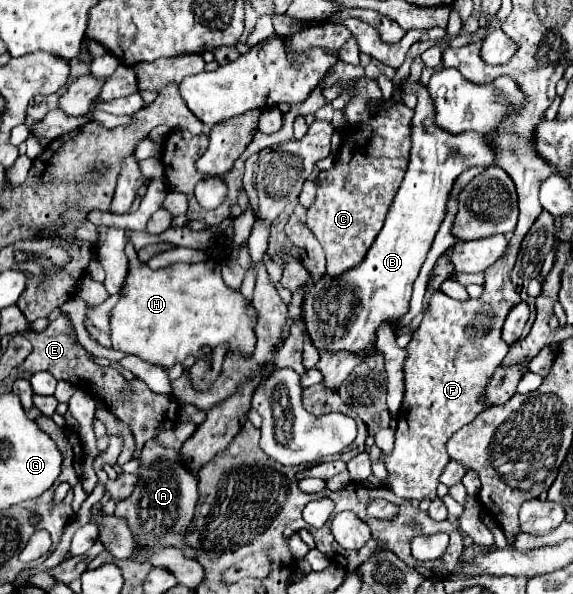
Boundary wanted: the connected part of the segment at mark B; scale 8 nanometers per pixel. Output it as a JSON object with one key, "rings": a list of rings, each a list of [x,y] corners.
{"rings":[[[405,81],[403,93],[415,93],[419,99],[413,117],[413,147],[405,179],[391,203],[385,225],[369,247],[365,259],[355,265],[355,269],[349,269],[339,277],[323,275],[309,287],[303,299],[301,317],[305,331],[319,353],[345,351],[367,355],[375,349],[377,329],[383,323],[395,325],[399,317],[409,311],[413,283],[427,257],[433,237],[445,219],[447,197],[453,189],[455,179],[469,167],[493,165],[493,149],[483,135],[451,135],[435,127],[435,109],[425,85]]]}

